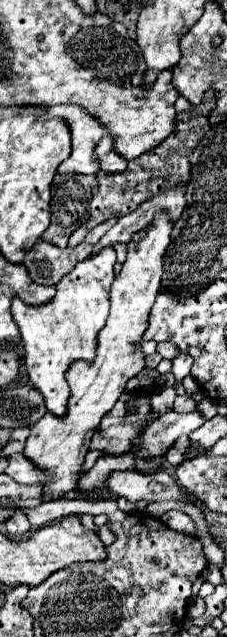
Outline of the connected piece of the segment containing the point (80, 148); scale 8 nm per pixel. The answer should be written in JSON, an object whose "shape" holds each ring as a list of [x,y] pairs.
{"shape":[[[56,105],[50,107],[44,115],[46,119],[64,117],[72,131],[72,155],[58,167],[60,173],[92,175],[98,171],[98,163],[94,163],[94,147],[98,139],[106,135],[106,127],[94,119],[84,107],[78,105]]]}

